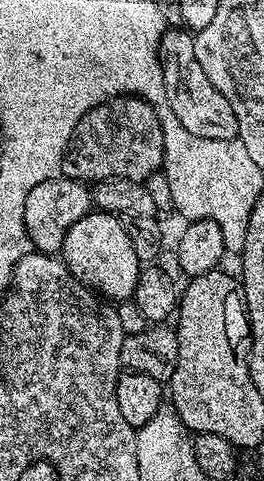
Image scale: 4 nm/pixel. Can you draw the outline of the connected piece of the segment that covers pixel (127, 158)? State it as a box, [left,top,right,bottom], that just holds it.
[62,97,163,184]

